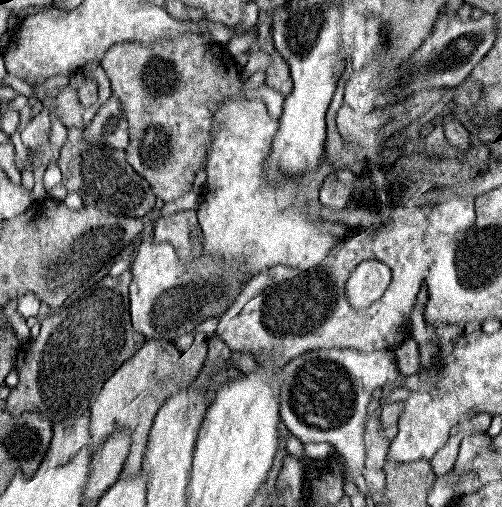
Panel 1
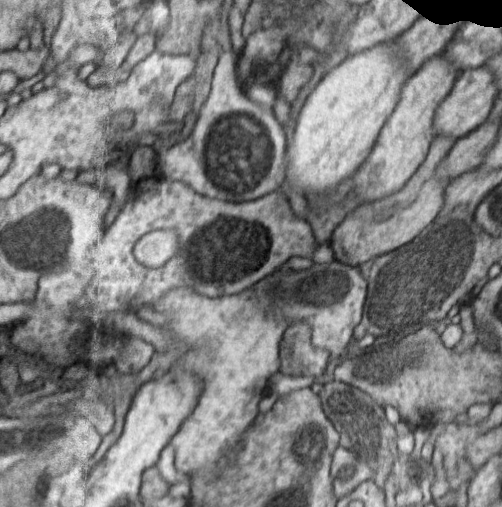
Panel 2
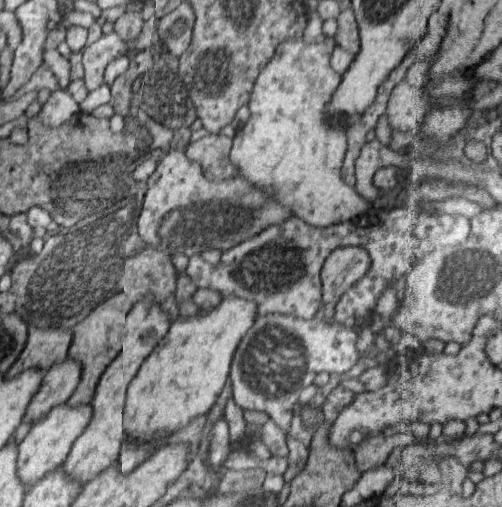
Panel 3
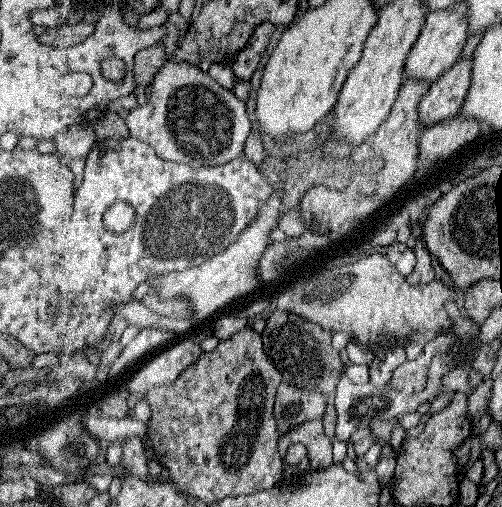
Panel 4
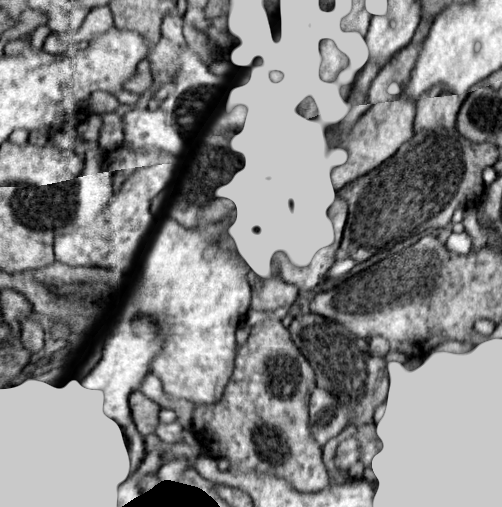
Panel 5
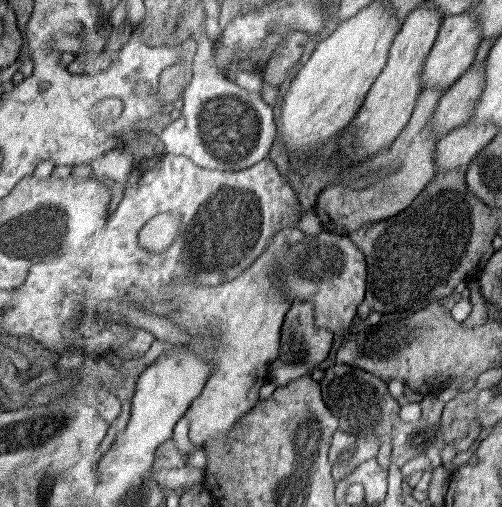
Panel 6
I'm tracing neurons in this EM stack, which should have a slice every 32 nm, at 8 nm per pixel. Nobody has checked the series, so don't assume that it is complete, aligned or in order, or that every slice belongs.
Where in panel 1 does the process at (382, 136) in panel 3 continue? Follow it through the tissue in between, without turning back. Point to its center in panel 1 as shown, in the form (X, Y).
(332, 143)

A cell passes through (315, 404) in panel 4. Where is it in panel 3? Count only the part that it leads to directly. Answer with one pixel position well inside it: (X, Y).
(173, 29)

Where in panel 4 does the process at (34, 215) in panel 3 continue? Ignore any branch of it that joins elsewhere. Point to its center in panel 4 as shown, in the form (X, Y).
(407, 262)

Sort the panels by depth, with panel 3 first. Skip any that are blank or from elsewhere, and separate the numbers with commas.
3, 5, 1, 2, 6, 4

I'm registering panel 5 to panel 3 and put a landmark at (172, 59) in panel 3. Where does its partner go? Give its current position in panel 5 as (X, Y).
(323, 386)

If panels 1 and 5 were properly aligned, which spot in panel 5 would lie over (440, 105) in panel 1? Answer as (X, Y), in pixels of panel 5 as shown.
(36, 372)

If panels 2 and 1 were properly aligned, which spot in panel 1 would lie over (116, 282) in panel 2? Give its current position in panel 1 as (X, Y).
(398, 236)

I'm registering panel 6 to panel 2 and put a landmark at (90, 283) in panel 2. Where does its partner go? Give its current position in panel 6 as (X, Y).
(85, 269)

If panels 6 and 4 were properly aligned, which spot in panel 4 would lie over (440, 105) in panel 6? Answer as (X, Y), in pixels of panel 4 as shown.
(421, 102)

